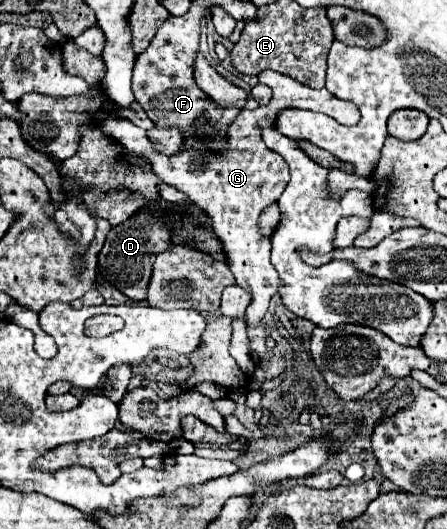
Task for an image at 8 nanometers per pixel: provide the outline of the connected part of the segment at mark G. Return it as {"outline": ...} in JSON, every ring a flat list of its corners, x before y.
{"outline":[[270,69,262,71,258,75,258,81,271,87,272,101,266,107,258,107,254,111,242,109,236,121,230,125,228,149,218,155,206,155,206,151,202,153,202,151,190,151,188,147,182,147,182,151,174,155,174,159,166,159,166,155,158,155,158,151,154,151,154,145,148,141,146,131,136,127,134,123,108,115,100,125,100,129,108,137,122,143,128,151,146,155,146,159,150,159,154,167,154,173,164,183,186,193,190,201,198,205,212,219,214,225,212,231,224,245,224,253,228,257,228,265,236,277,236,283,252,295,250,305,246,309,248,327,258,327,262,323,272,295,282,286,278,273,270,263,270,239,262,239,262,235,258,235,258,217,266,205,278,201,278,197,282,195,282,191,290,181,288,163,280,155,264,147,262,129,274,127,278,113,288,107,326,113,344,125,356,125,360,119,360,111,354,103,334,99,334,95,330,95,326,89,310,89]]}

